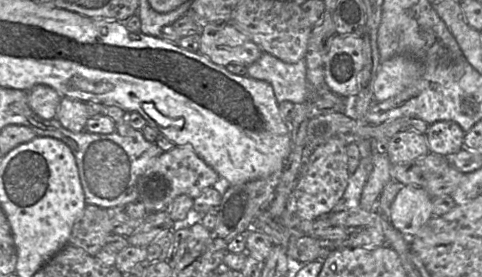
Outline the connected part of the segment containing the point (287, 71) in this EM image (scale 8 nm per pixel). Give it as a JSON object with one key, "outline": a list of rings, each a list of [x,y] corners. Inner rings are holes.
{"outline":[[[263,52],[255,62],[247,66],[246,76],[268,82],[278,103],[290,101],[300,104],[310,100],[305,57],[296,63],[286,63]]]}

